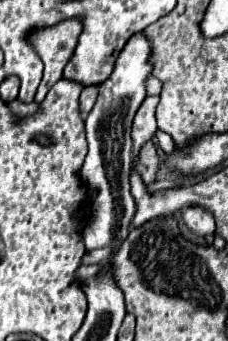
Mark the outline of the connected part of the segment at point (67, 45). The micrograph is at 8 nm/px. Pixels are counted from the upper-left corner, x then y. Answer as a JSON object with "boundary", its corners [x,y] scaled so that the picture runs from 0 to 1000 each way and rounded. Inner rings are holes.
{"boundary":[[[307,50],[228,79],[158,79],[132,91],[132,126],[193,185],[193,226],[158,273],[158,302],[184,302],[219,255],[272,232],[281,196],[325,161],[342,109],[360,97],[360,56]]]}

